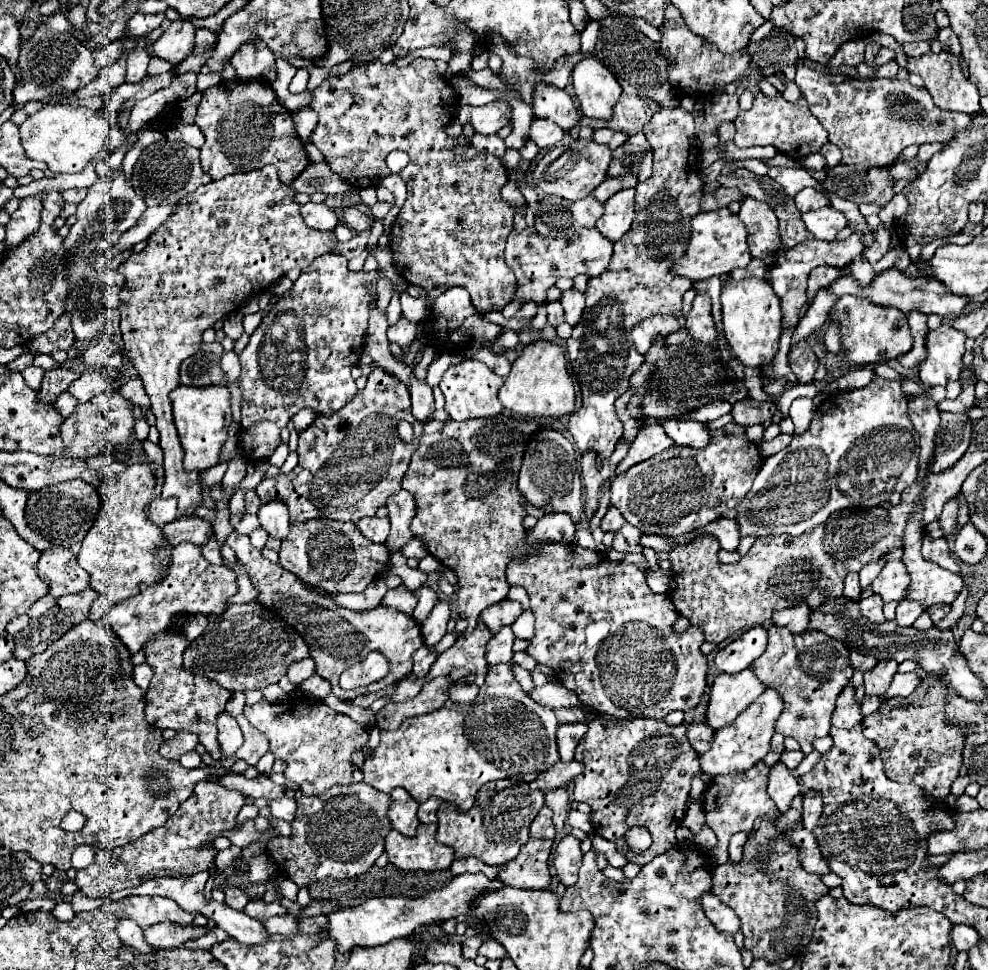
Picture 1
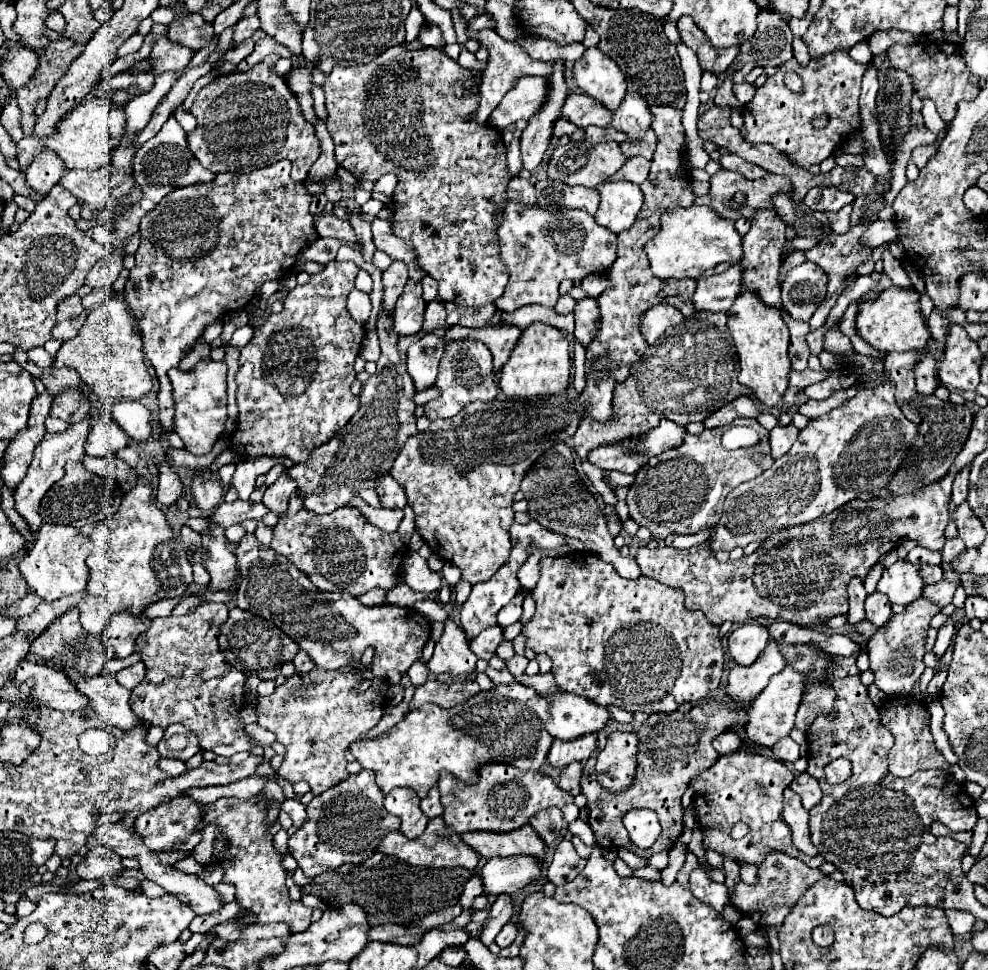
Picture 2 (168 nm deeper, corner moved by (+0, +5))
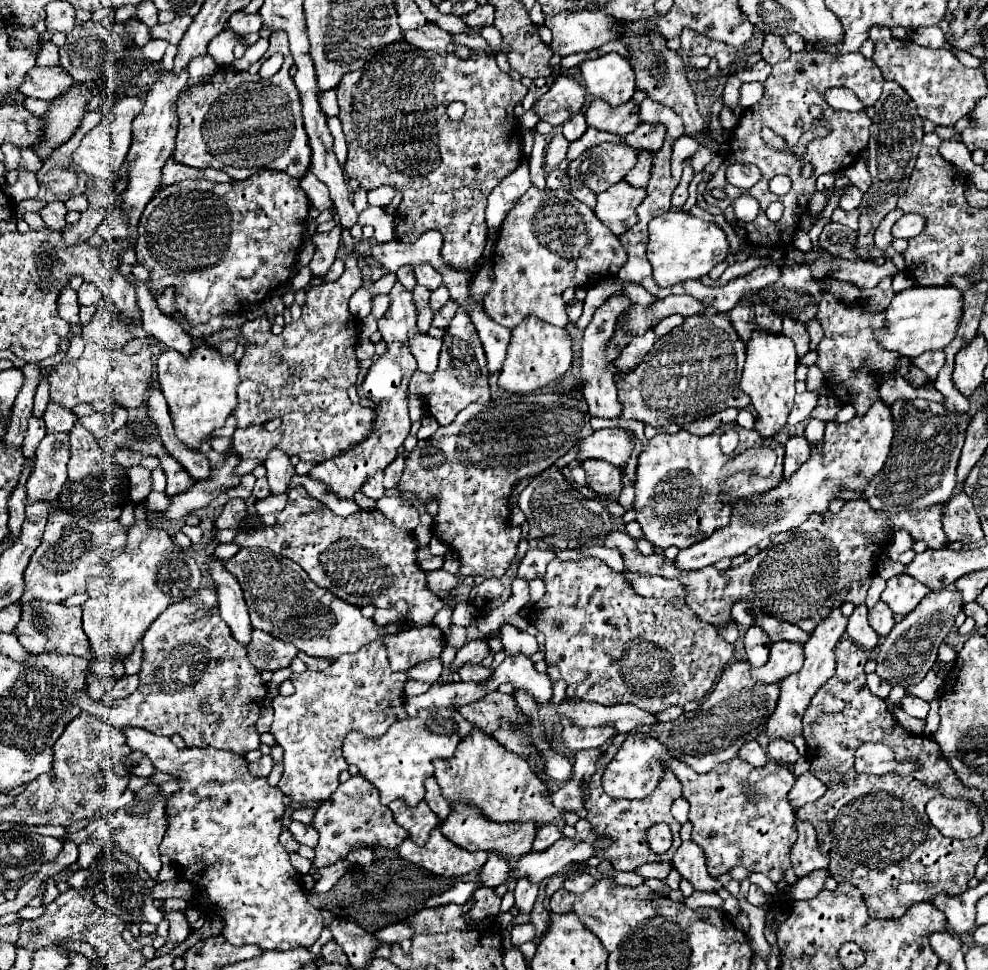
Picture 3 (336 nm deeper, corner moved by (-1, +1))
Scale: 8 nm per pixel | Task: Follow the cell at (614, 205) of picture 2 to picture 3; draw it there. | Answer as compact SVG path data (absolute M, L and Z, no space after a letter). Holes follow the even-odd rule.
M622 180L610 190L598 194L594 212L602 224L606 224L616 236L620 236L638 222L636 208L644 198L646 188L634 188Z

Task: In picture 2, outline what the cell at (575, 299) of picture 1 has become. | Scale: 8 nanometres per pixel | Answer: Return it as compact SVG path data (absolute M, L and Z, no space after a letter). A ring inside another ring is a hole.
M595 298L577 300L573 314L575 314L575 332L573 332L573 336L583 346L587 346L593 340L593 334L597 330L597 318L599 318L597 300Z

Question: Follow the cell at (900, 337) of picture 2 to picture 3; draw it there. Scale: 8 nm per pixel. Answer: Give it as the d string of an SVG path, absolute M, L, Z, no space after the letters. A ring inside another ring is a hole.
M916 286L910 290L902 290L886 308L884 314L888 326L884 330L878 330L876 338L886 350L900 352L906 358L916 358L928 350L942 350L956 338L956 330L962 318L962 304L962 292L954 286Z

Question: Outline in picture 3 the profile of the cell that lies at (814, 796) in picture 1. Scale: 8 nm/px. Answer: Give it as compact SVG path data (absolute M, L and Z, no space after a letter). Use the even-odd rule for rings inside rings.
M806 772L806 774L796 778L796 784L790 790L788 800L790 800L792 808L796 810L796 808L800 808L800 806L804 806L808 802L818 800L824 792L826 792L826 784L822 784L812 772Z

